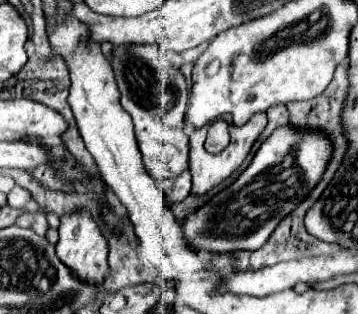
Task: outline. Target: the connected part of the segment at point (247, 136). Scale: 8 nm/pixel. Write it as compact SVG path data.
M258 113L256 117L252 117L244 127L230 127L230 145L220 153L220 155L210 155L206 149L204 149L204 144L207 138L208 129L210 123L198 131L194 131L190 135L190 175L192 175L192 195L206 195L210 189L214 189L216 185L220 185L222 181L226 181L242 163L244 159L248 157L252 145L256 143L256 139L260 137L260 133L264 131L266 127L266 113Z

